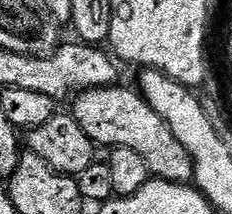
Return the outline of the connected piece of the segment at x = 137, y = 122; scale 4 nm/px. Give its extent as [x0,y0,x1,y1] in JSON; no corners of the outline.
[71,84,193,183]

